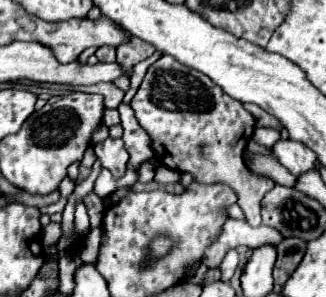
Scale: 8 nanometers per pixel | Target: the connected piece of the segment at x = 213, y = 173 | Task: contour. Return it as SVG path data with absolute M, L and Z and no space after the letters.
M162 54L146 72L134 100L132 110L140 126L152 140L154 156L170 170L190 172L200 184L222 182L238 194L238 206L244 210L250 226L262 224L262 198L276 182L248 170L244 150L254 132L254 118L244 110L242 102L228 98L206 74L180 66L172 56Z

